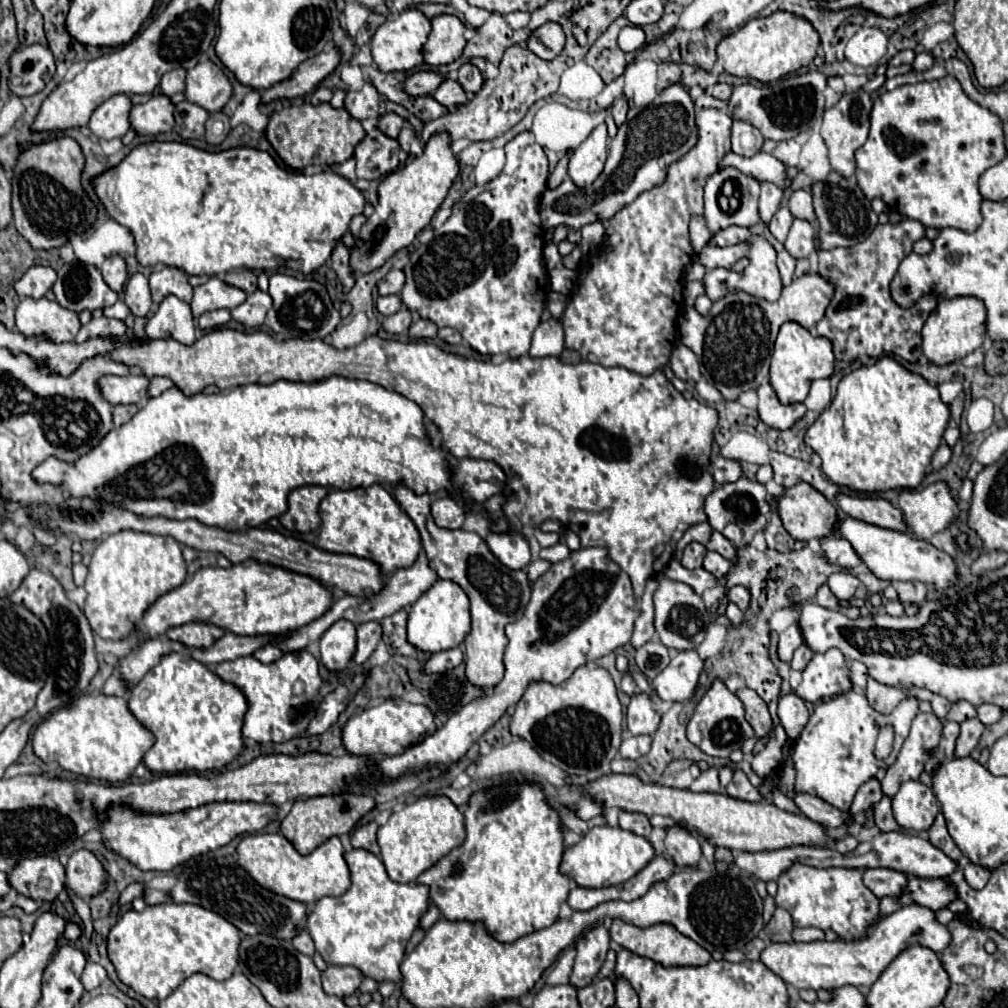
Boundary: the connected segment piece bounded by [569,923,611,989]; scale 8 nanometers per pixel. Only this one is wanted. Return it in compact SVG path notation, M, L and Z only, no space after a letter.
M597 923L595 927L585 931L577 939L577 943L575 943L575 949L577 949L575 967L573 967L573 973L569 977L571 985L575 985L577 989L583 989L595 979L595 975L599 973L603 959L609 951L609 943L611 943L611 937L609 937L609 931L605 929L603 923Z

